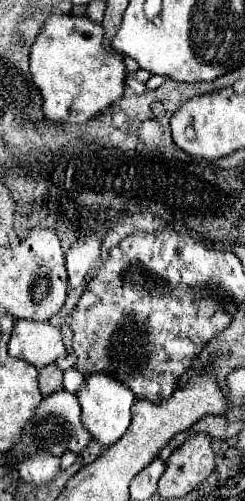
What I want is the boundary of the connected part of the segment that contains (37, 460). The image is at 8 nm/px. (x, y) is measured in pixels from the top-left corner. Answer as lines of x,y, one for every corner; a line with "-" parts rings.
39,452
23,462
19,462
17,470
19,470
19,476
25,480
25,482
31,482
31,484
47,484
51,482
57,472
59,472
59,458
53,456
53,454
45,454
45,452

